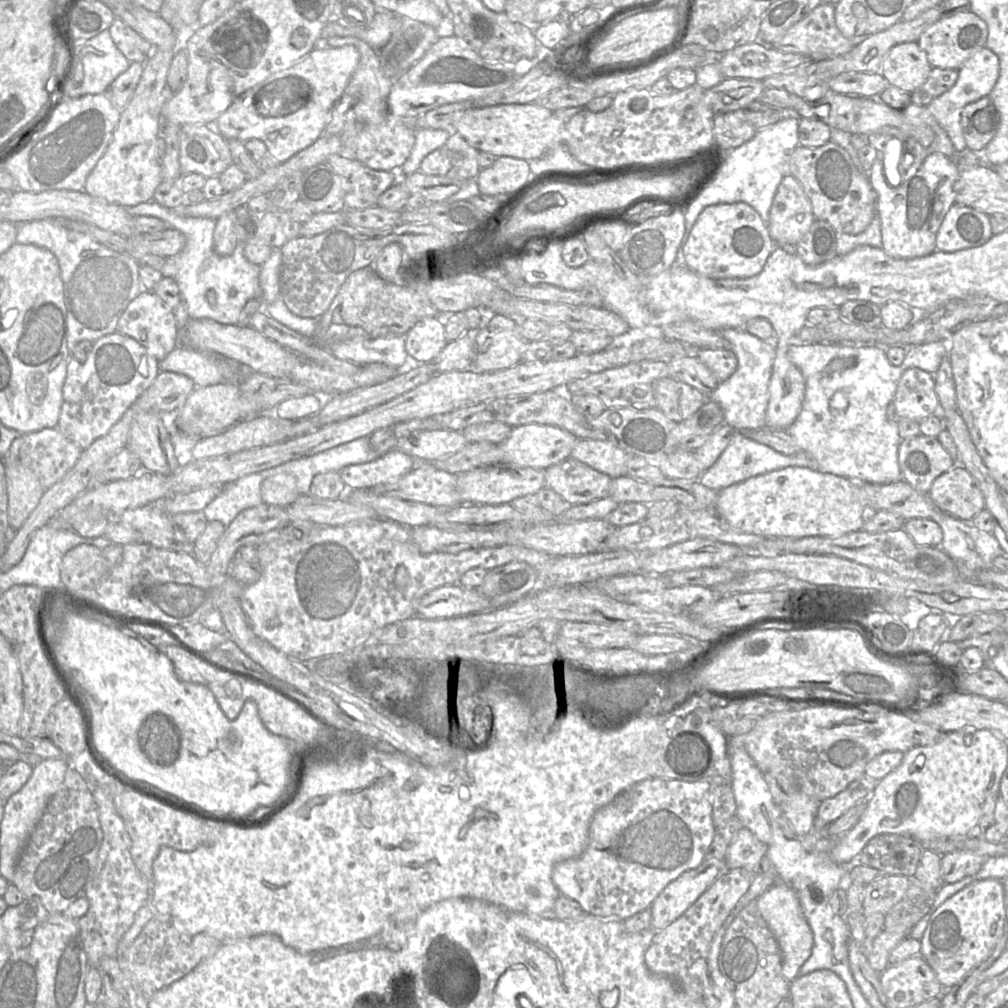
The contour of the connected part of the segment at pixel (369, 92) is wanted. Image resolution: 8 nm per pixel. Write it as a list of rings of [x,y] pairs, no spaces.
[[[335,36],[327,40],[329,47],[344,45],[353,45],[358,49],[360,62],[338,101],[341,103],[342,111],[345,112],[345,124],[339,135],[342,150],[338,154],[358,160],[374,170],[391,171],[404,164],[414,147],[414,121],[405,121],[390,112],[387,98],[394,79],[386,77],[381,70],[378,50],[351,36]]]

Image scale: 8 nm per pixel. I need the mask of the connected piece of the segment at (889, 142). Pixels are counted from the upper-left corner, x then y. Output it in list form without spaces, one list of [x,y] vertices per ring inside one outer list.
[[[873,133],[869,135],[869,144],[877,152],[883,154],[884,176],[887,183],[891,187],[899,187],[902,183],[899,164],[906,150],[905,140],[890,135]]]

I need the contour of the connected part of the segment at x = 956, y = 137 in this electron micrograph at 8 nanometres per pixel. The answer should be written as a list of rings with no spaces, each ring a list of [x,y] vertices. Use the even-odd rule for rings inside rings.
[[[984,46],[975,52],[958,71],[958,79],[954,86],[927,105],[931,114],[947,132],[957,153],[967,149],[961,125],[962,110],[967,104],[989,96],[999,77],[999,57],[991,49]]]

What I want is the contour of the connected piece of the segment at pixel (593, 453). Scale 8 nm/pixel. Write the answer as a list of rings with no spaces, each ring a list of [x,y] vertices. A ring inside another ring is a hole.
[[[578,439],[571,458],[614,479],[627,475],[627,462],[631,456],[607,441]]]

